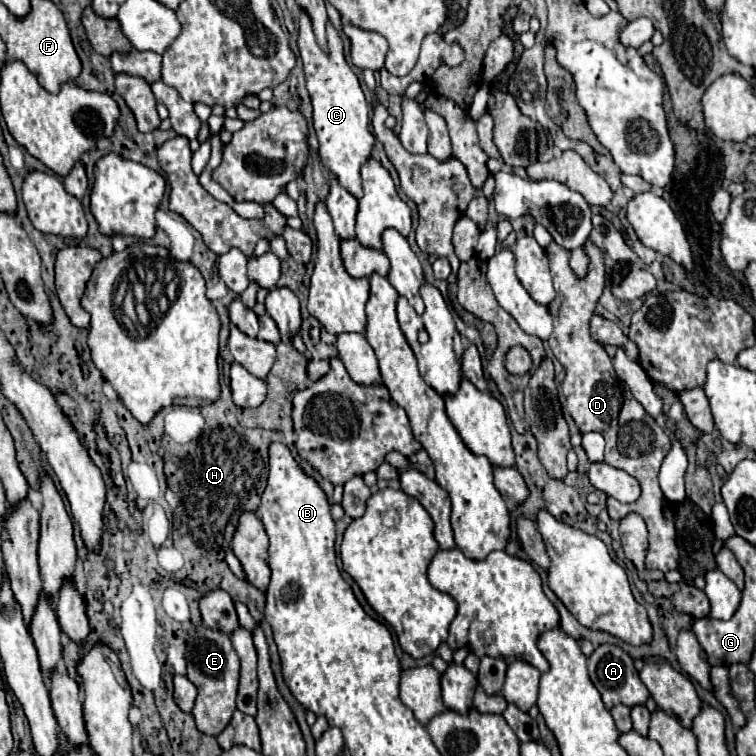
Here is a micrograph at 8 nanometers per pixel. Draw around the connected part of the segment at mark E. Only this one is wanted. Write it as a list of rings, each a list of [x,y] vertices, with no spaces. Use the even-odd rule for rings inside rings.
[[[196,626],[196,630],[186,640],[186,662],[188,680],[198,688],[198,698],[192,708],[196,728],[208,736],[220,734],[230,722],[236,710],[236,690],[240,678],[240,660],[232,648],[230,636],[220,630],[210,630],[206,626]]]

